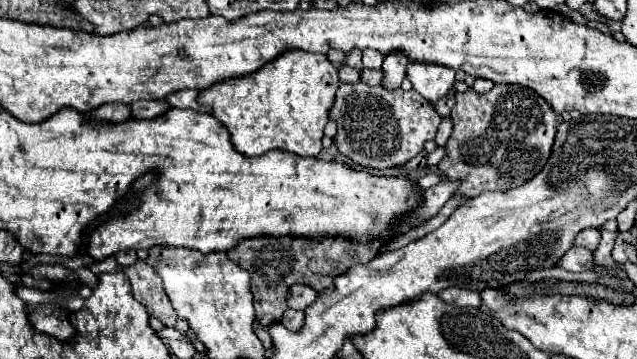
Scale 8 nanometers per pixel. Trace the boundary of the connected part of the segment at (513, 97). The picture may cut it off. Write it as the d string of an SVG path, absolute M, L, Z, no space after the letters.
M495 85L485 95L479 95L473 89L469 89L467 93L455 91L455 97L457 103L451 109L453 133L445 145L447 155L439 161L437 169L449 181L461 183L457 195L471 199L481 195L483 191L509 191L527 183L543 169L551 155L557 125L561 123L561 117L551 109L551 105L545 99L535 95L531 89L519 85Z

